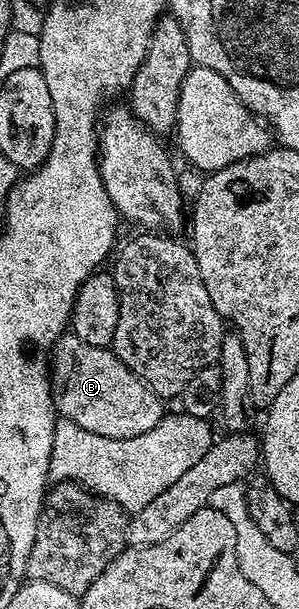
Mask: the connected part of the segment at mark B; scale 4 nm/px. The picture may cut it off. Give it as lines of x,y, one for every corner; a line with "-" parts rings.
66,332
53,343
51,353
53,405
61,418
79,424
87,432
95,432
95,436
131,440
143,436
143,432
151,432
165,417
163,399
135,372
129,371
112,349
92,346

